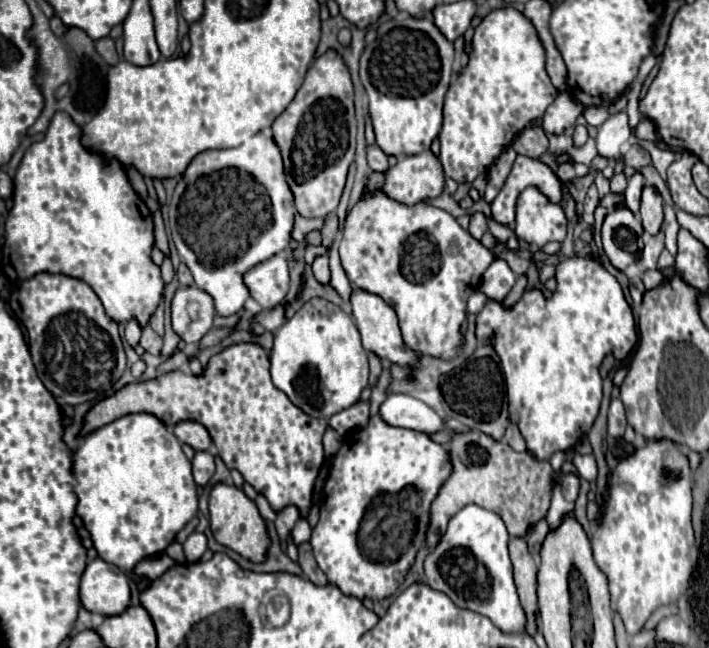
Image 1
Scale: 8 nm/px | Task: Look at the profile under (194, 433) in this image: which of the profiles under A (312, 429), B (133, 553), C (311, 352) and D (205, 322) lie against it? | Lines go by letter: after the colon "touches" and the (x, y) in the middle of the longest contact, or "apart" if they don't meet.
A: touches (198, 423)
B: touches (176, 436)
C: apart
D: apart

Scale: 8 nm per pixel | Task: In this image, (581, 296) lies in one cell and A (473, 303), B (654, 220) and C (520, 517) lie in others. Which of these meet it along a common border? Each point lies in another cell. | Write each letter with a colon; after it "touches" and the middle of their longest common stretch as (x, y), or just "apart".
A: touches (482, 308)
B: apart
C: touches (534, 458)

